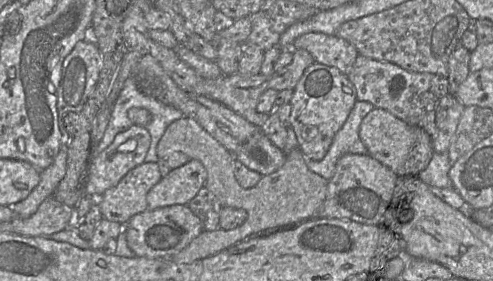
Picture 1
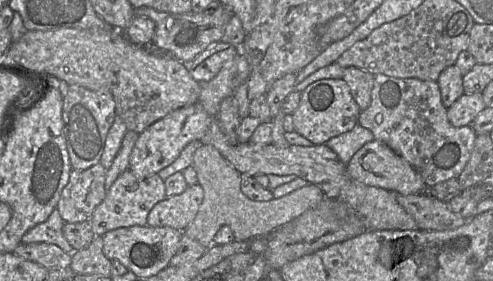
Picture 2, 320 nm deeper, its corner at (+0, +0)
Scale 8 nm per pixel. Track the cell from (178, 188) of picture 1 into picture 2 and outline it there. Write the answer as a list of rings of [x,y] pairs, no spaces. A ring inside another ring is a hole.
[[[198,183],[178,195],[166,197],[150,211],[147,224],[152,227],[171,227],[182,232],[193,222],[204,199]]]

